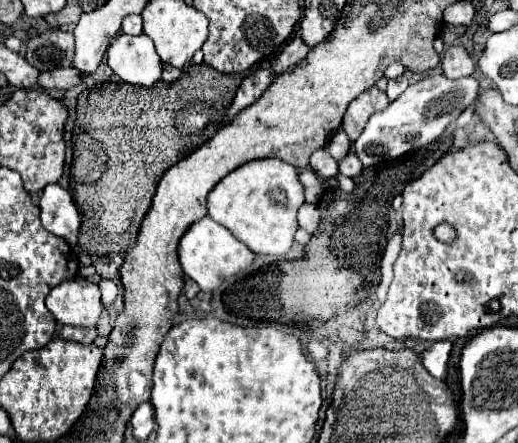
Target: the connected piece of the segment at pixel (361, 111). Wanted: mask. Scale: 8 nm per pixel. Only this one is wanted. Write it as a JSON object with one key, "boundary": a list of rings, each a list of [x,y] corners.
{"boundary":[[[375,85],[369,87],[365,93],[361,93],[359,97],[355,97],[349,103],[347,113],[343,117],[343,131],[349,135],[351,141],[355,141],[361,135],[371,113],[377,113],[377,111],[385,109],[387,105],[389,105],[389,99],[387,99],[385,91],[379,91]]]}

